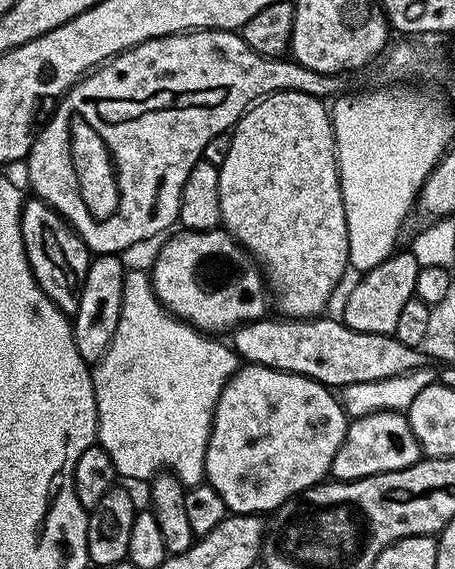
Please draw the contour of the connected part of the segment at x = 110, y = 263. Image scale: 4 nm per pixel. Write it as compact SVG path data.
M100 254L91 261L82 286L81 302L72 320L74 342L78 346L78 354L89 362L100 360L114 338L114 330L118 330L118 318L122 314L124 301L124 278L126 267L119 255Z

